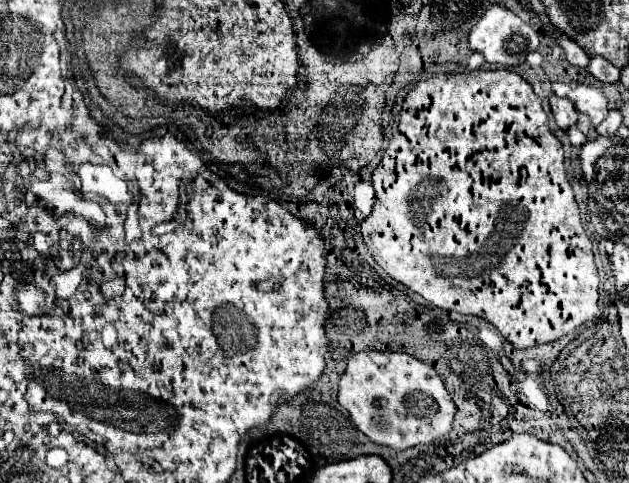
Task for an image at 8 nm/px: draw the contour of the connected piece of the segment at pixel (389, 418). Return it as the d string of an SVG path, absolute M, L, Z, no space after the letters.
M360 351L350 355L338 385L338 403L350 413L358 431L372 443L390 449L408 449L448 435L456 413L456 405L432 367L408 353L392 351Z

